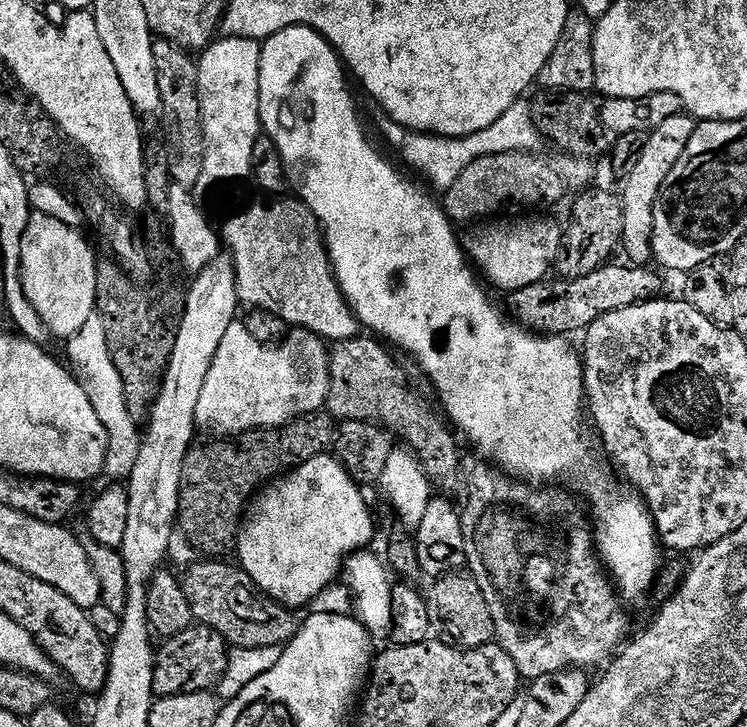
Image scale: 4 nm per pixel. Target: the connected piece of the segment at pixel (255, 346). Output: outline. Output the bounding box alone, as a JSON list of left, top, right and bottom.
[196,322,330,438]

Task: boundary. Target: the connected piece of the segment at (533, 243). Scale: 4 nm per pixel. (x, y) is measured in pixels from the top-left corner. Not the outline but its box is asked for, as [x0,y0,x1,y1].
[463,218,562,294]

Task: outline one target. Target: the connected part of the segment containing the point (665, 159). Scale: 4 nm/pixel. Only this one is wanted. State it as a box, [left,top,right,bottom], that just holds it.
[622,111,698,261]

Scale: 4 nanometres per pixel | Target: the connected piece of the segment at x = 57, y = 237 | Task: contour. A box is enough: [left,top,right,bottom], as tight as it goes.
[20,212,96,338]

